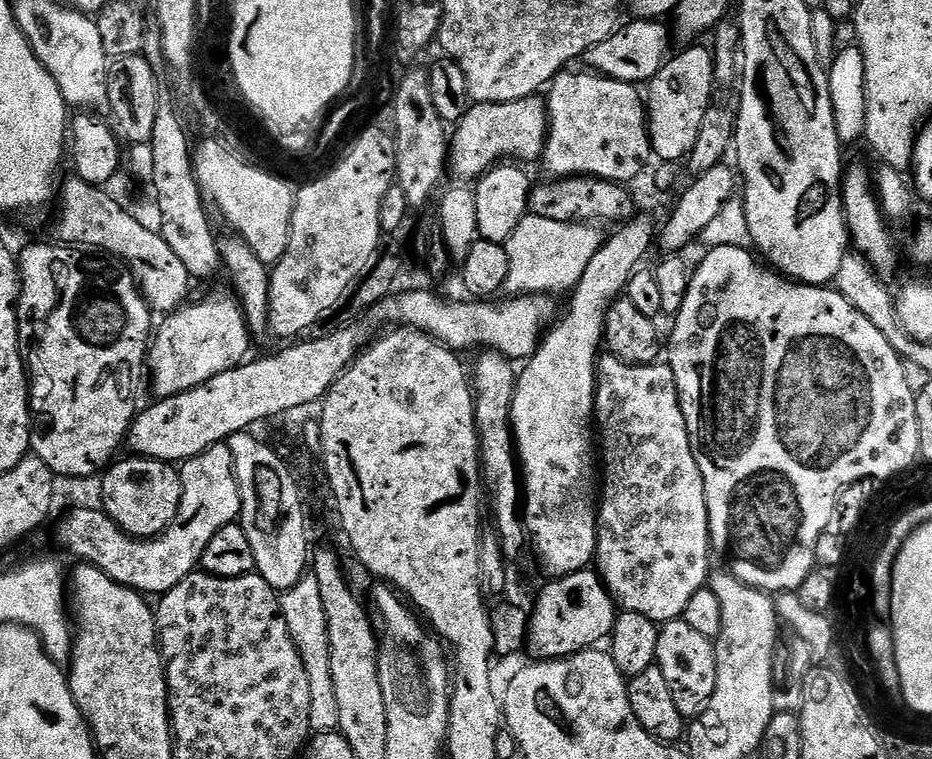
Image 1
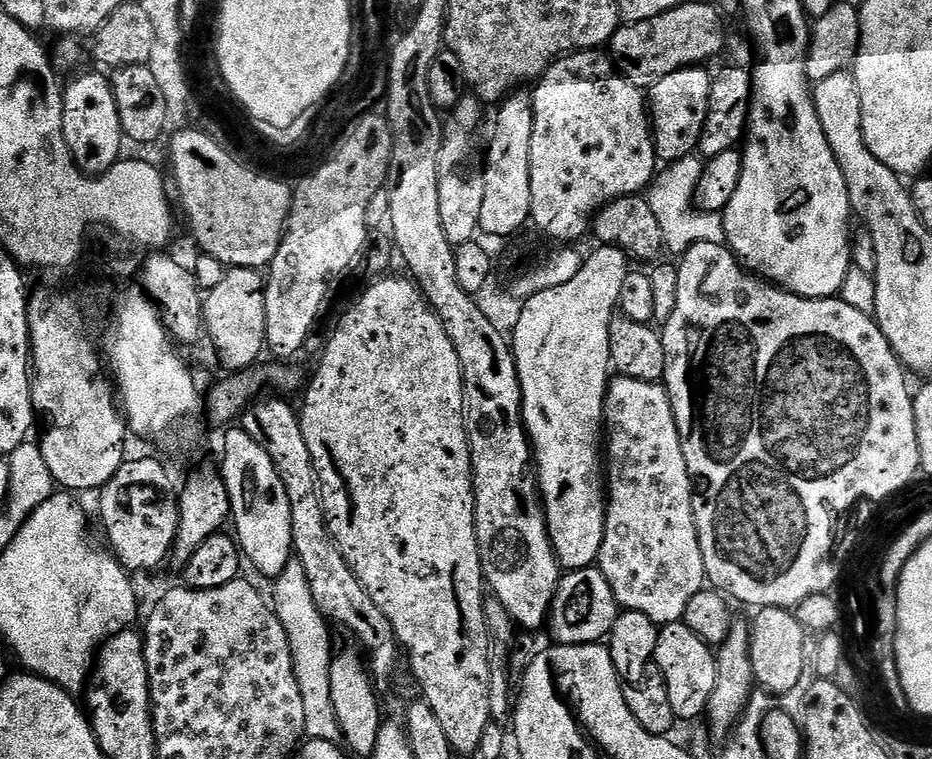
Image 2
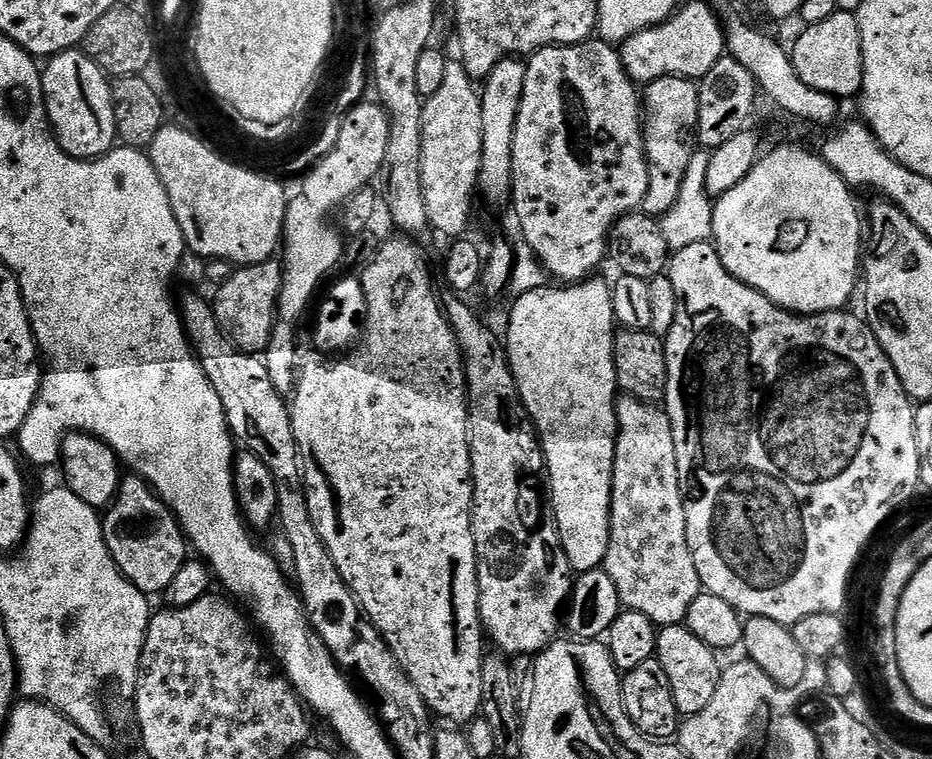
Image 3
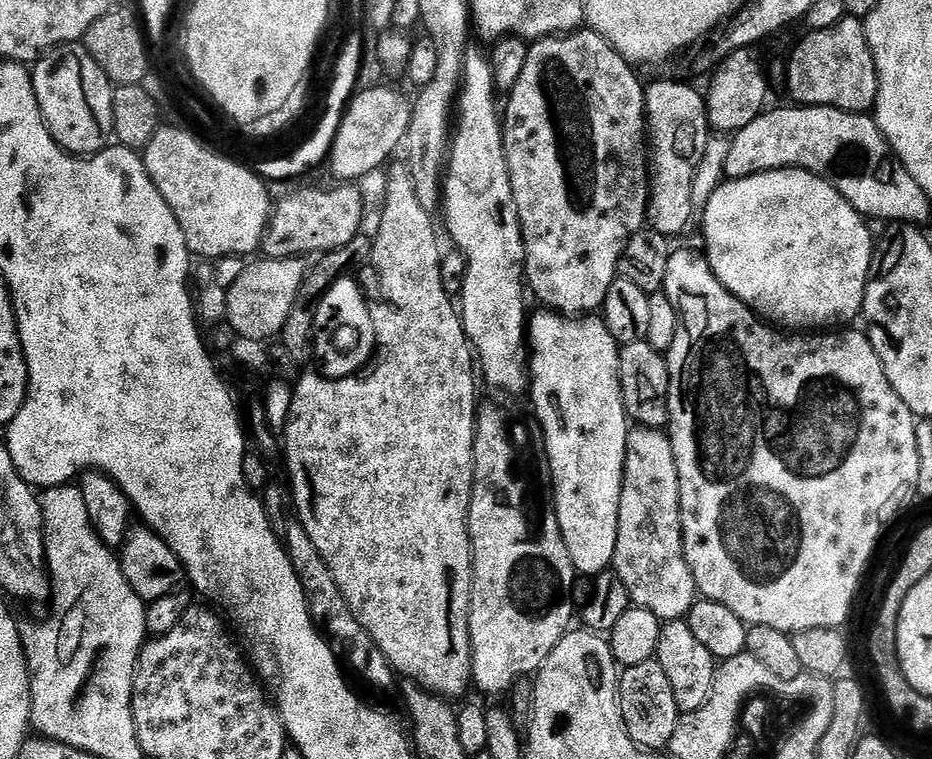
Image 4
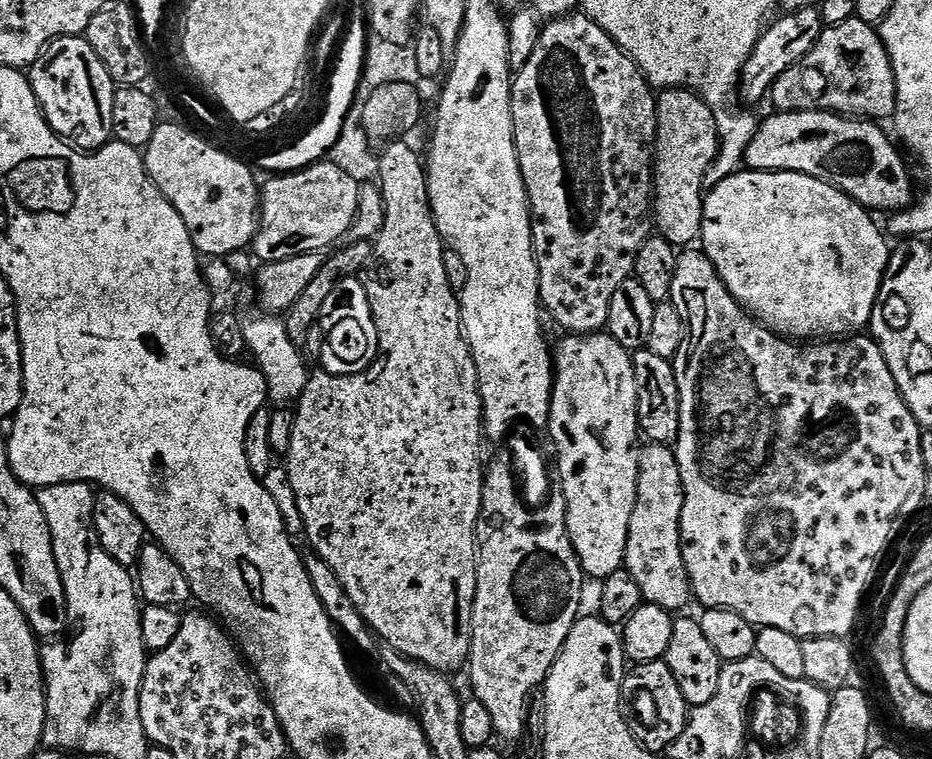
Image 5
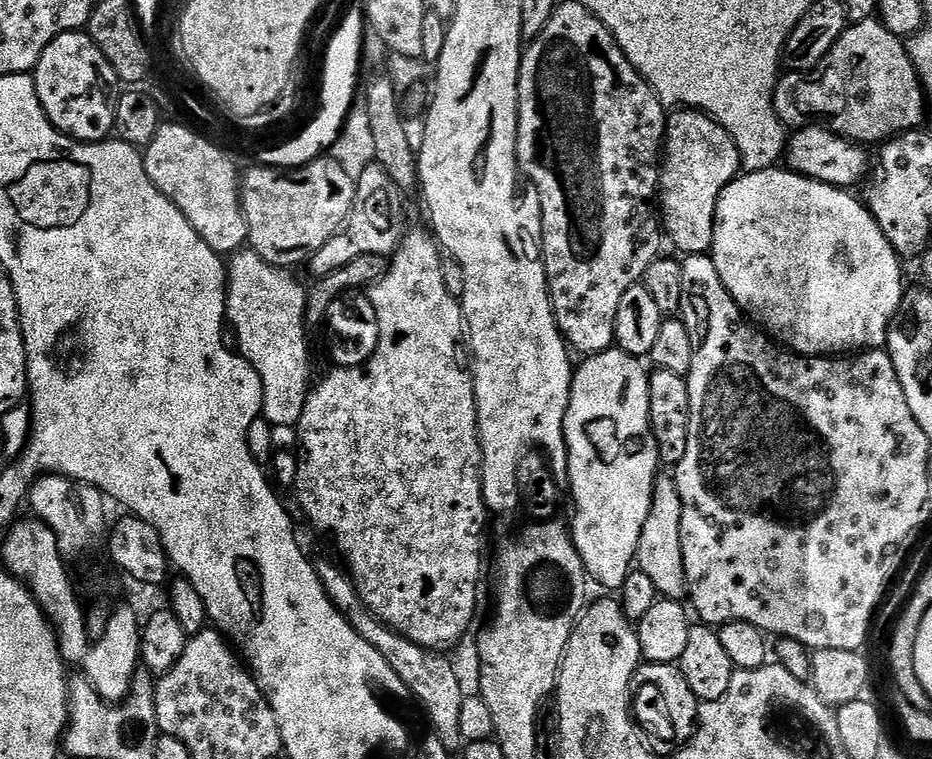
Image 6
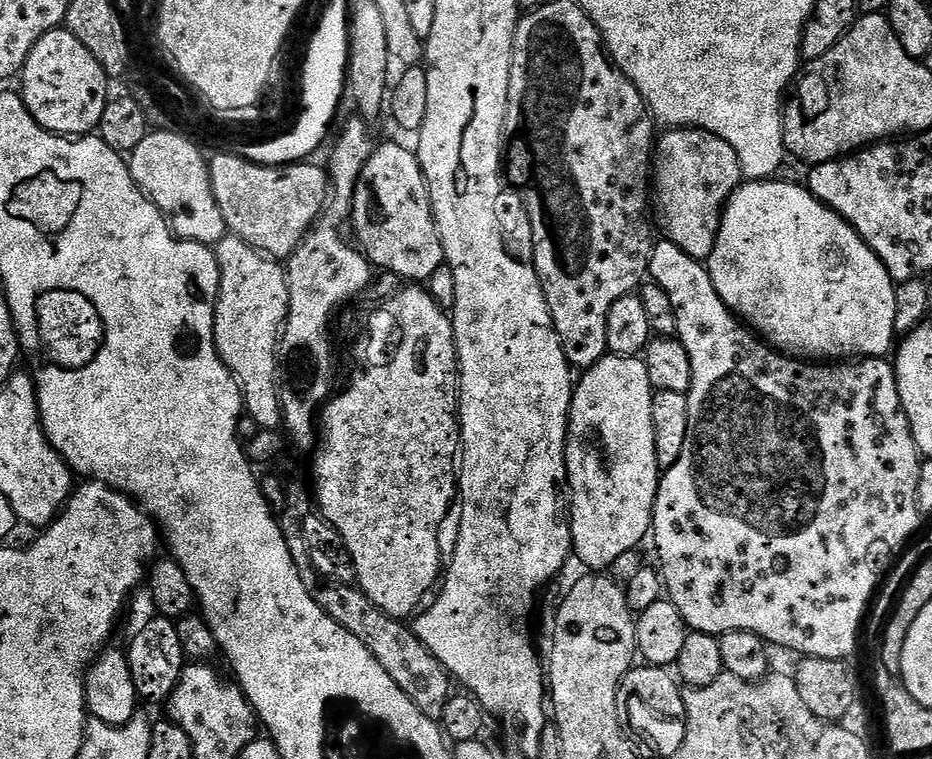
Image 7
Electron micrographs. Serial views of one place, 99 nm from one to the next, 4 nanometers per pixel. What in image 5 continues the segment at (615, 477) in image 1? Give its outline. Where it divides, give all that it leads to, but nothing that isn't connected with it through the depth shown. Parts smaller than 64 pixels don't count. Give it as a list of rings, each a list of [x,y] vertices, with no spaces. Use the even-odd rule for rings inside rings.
[[[649,443],[639,449],[640,469],[636,505],[630,514],[630,530],[624,551],[624,568],[638,582],[643,603],[676,614],[693,599],[692,584],[682,558],[680,515],[684,505],[682,474],[676,453],[669,445]]]

